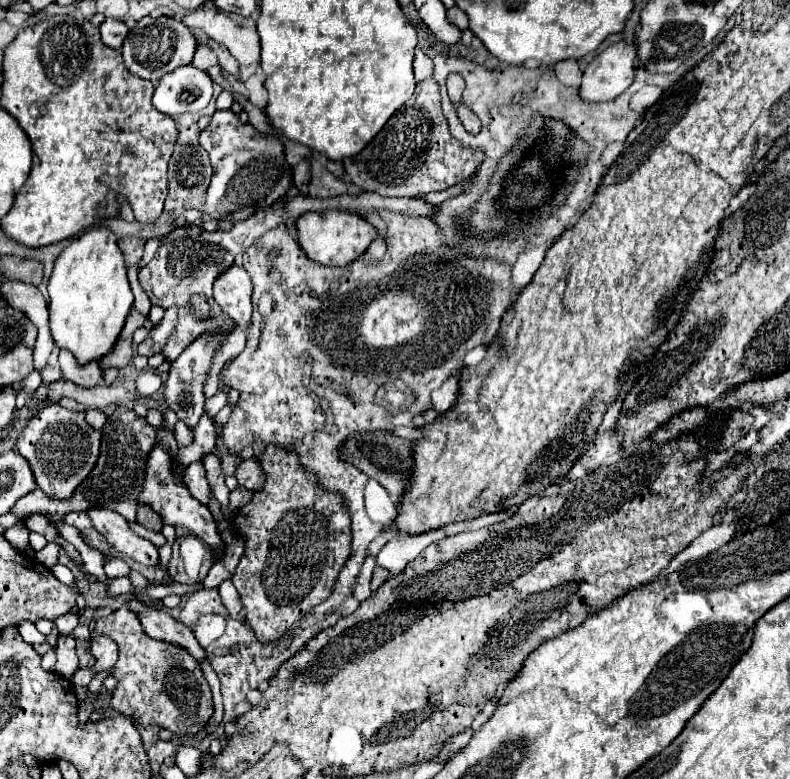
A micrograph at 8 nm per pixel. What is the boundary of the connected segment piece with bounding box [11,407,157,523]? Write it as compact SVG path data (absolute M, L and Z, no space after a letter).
M115 407L115 411L107 417L107 423L101 429L101 453L91 469L89 477L73 491L69 499L53 499L45 495L41 489L35 489L27 493L27 497L21 497L15 507L11 509L13 515L29 515L29 513L43 513L53 523L63 521L67 513L71 511L87 511L91 507L107 507L121 513L127 521L135 521L135 509L137 509L137 495L143 483L143 469L147 463L147 453L151 451L151 445L157 441L157 429L147 423L145 417L139 417L135 411L127 407Z

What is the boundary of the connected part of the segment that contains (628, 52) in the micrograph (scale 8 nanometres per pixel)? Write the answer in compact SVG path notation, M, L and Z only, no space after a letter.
M623 39L611 43L605 51L595 55L583 73L583 101L597 103L619 97L635 81L635 61L635 45Z

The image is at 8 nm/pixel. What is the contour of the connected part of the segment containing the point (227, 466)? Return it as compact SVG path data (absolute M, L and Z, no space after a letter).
M225 455L223 459L221 459L221 471L223 471L223 475L233 475L235 473L235 469L237 469L237 465L243 461L243 457L239 457L239 455Z

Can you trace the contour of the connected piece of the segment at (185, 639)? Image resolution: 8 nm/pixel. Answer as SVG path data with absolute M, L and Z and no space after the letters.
M137 597L129 599L125 605L133 613L137 613L137 617L149 637L171 641L175 645L183 645L187 651L191 651L191 655L195 659L199 659L199 661L205 659L205 649L195 639L195 633L187 625L183 625L181 621L175 621L165 609L155 607L153 603L145 603Z

